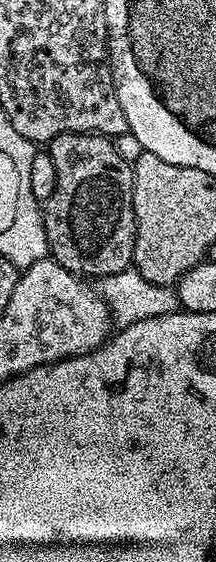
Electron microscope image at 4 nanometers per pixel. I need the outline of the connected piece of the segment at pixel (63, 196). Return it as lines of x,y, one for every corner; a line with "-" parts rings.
86,132
57,134
49,141
53,166
57,166
57,186
42,205
43,225
50,259
74,276
102,278
124,272
135,259
135,211
133,210
133,166
117,154
106,136

